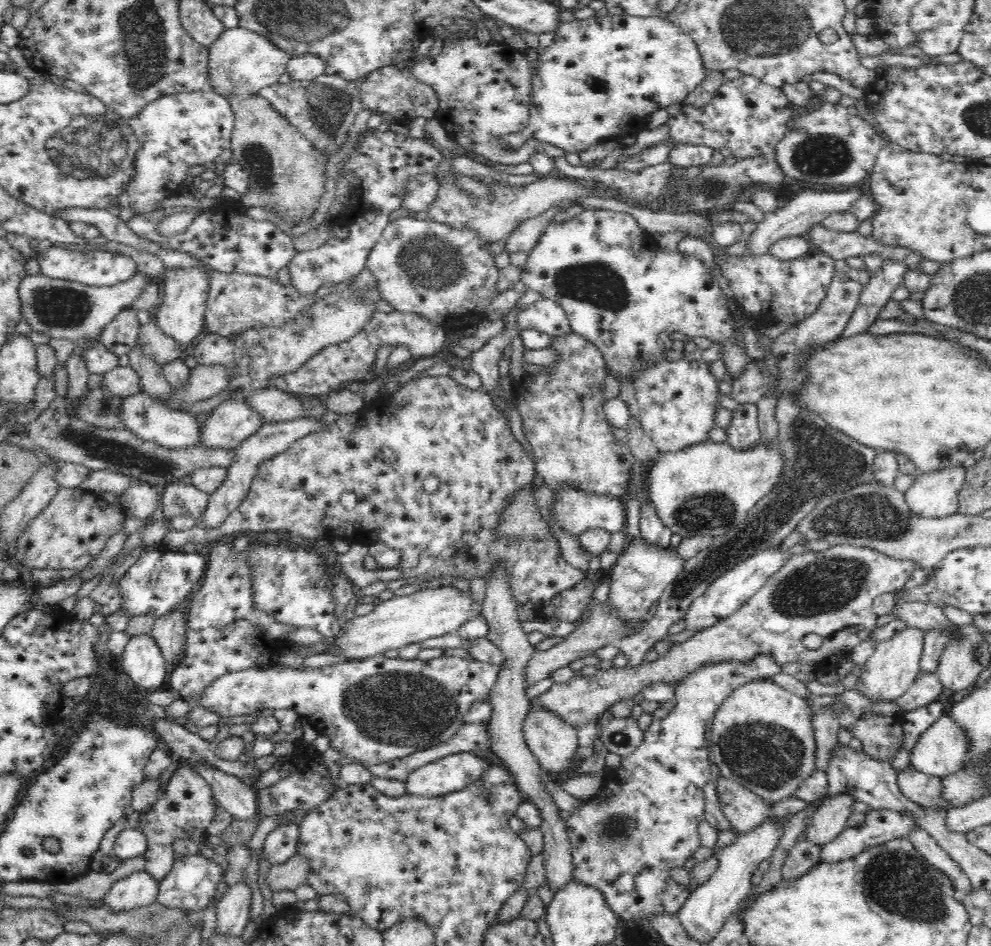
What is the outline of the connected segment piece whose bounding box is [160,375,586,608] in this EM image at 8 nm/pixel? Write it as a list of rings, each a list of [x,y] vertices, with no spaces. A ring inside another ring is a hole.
[[[425,376],[417,379],[410,379],[405,385],[399,387],[395,393],[390,396],[378,395],[378,398],[372,402],[365,404],[359,411],[346,414],[337,415],[336,420],[332,424],[328,424],[326,427],[318,428],[306,436],[300,437],[294,444],[290,445],[288,450],[284,452],[278,452],[270,459],[264,460],[258,466],[256,475],[252,479],[252,483],[245,497],[243,504],[240,504],[239,508],[232,511],[227,518],[216,527],[208,527],[206,523],[198,520],[198,523],[190,530],[170,530],[166,537],[161,541],[160,546],[166,549],[179,551],[180,548],[188,544],[206,544],[206,542],[217,544],[224,539],[230,539],[234,536],[241,534],[266,534],[275,532],[286,532],[288,534],[299,535],[304,539],[316,540],[325,539],[331,542],[333,537],[346,540],[349,544],[363,542],[367,546],[372,544],[386,544],[386,546],[392,548],[392,550],[398,552],[398,564],[396,568],[400,570],[400,580],[412,580],[410,584],[412,586],[422,586],[420,590],[444,590],[444,587],[454,587],[454,582],[446,582],[446,584],[440,584],[434,588],[430,588],[430,580],[466,580],[466,582],[472,582],[474,578],[480,578],[486,582],[486,588],[489,584],[496,579],[502,579],[506,585],[508,585],[509,594],[515,601],[517,606],[523,606],[531,604],[536,608],[541,604],[551,602],[556,596],[560,595],[563,591],[569,590],[575,587],[578,583],[582,582],[586,576],[586,572],[568,564],[568,561],[564,558],[561,548],[559,546],[556,536],[552,533],[552,530],[547,529],[542,537],[536,537],[533,532],[528,535],[513,535],[508,537],[504,533],[500,533],[500,526],[504,524],[505,512],[508,512],[508,508],[514,504],[514,500],[524,492],[524,490],[530,490],[534,492],[537,486],[534,484],[536,480],[536,468],[535,462],[532,460],[532,456],[524,448],[524,444],[520,443],[520,440],[514,436],[510,429],[508,419],[504,416],[504,412],[496,406],[496,402],[492,400],[490,393],[484,391],[482,388],[470,389],[464,385],[460,385],[456,380],[450,376]],[[430,476],[438,477],[440,480],[440,486],[434,493],[429,494],[424,491],[424,480]],[[352,492],[356,495],[356,508],[348,508],[348,504],[344,504],[344,493]]]

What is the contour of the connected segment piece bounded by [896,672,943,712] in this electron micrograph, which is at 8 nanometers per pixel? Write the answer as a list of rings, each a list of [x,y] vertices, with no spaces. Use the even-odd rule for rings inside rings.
[[[921,672],[914,684],[896,700],[897,704],[906,712],[928,706],[938,700],[938,696],[942,694],[942,687],[943,684],[937,673]]]

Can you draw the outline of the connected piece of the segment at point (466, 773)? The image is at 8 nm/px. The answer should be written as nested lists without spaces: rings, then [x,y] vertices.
[[[472,753],[451,754],[408,772],[406,794],[428,798],[447,795],[476,780],[486,766]]]

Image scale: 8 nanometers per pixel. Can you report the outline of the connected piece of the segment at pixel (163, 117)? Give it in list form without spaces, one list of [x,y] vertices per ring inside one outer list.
[[[208,85],[199,91],[163,96],[158,100],[153,100],[137,116],[131,117],[129,120],[132,129],[136,131],[138,140],[143,142],[143,147],[135,162],[137,172],[135,181],[131,182],[129,193],[121,196],[118,207],[135,206],[139,210],[150,206],[156,200],[178,196],[189,167],[197,164],[203,165],[218,158],[226,148],[229,148],[235,128],[235,115],[231,101],[212,93],[208,89]]]

